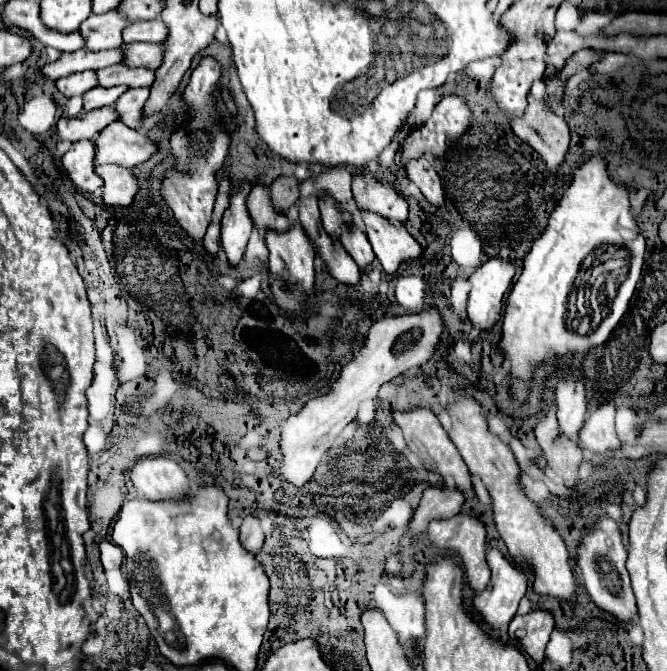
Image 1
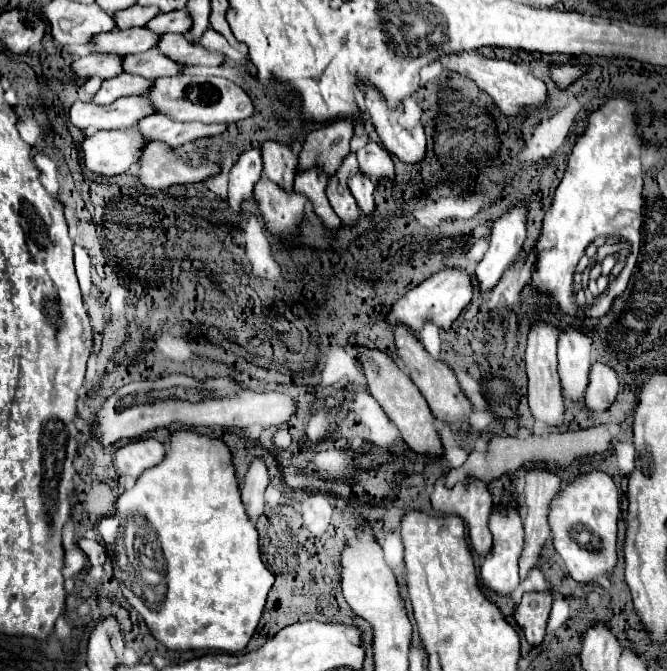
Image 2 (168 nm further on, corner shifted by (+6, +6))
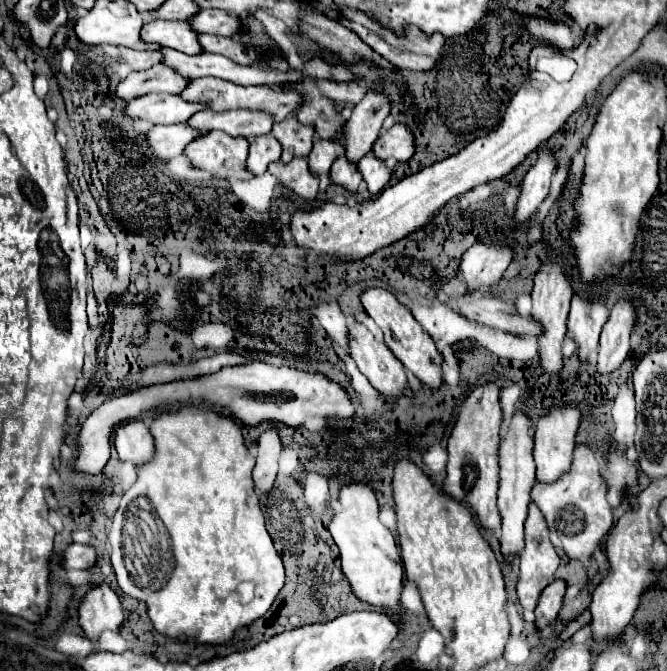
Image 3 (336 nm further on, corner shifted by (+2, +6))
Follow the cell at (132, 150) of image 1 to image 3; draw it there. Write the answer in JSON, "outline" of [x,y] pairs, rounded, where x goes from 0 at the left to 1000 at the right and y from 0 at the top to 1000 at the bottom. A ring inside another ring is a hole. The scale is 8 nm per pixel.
{"outline":[[[348,162],[348,165],[336,165],[336,168],[303,165],[303,168],[288,171],[282,186],[294,189],[294,192],[306,192],[306,195],[330,192],[336,198],[345,198],[348,204],[357,204],[357,201],[378,204],[378,201],[405,198],[408,186],[411,186],[411,174],[405,168],[375,165],[375,162]]]}

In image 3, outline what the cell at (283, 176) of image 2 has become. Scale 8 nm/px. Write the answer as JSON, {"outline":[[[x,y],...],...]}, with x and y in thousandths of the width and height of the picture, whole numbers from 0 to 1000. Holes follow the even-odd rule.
{"outline":[[[432,174],[420,183],[411,183],[408,201],[426,219],[420,240],[432,243],[441,234],[462,234],[462,228],[468,222],[471,192],[468,192],[468,186],[456,186],[450,180],[444,180],[444,174]]]}

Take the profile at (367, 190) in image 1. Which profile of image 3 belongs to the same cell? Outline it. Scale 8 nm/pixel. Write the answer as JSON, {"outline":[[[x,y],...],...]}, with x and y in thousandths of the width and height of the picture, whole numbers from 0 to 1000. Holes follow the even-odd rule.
{"outline":[[[606,183],[588,186],[579,198],[567,204],[567,210],[558,219],[558,228],[564,228],[567,237],[615,237],[621,225],[624,225],[621,198]]]}

